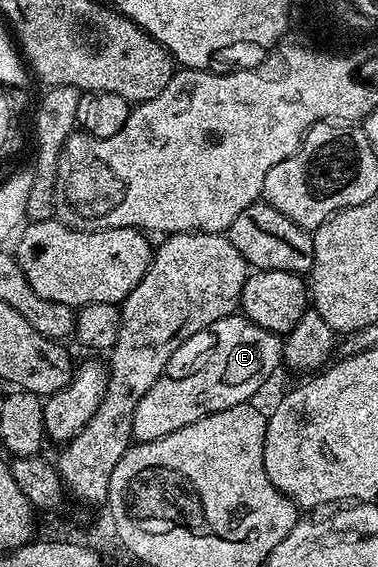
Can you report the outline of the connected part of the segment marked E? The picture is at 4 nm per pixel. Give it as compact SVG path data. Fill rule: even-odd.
M236 312L217 320L213 333L215 343L211 346L212 354L204 366L197 367L184 378L158 378L153 388L141 396L133 412L131 436L135 442L152 442L213 412L250 403L254 399L251 397L270 380L271 373L283 362L284 339L253 325L242 313Z

